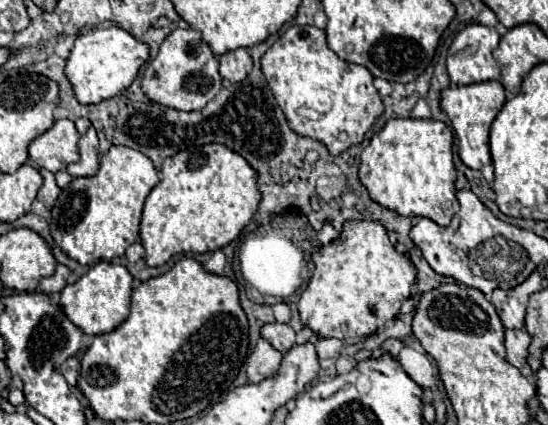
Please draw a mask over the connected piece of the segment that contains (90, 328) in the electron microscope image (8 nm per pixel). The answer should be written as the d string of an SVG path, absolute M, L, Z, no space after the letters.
M99 261L91 267L77 283L67 285L61 291L59 305L61 311L81 329L85 335L103 335L115 331L129 315L129 297L133 289L133 277L123 265L113 265L107 261Z

